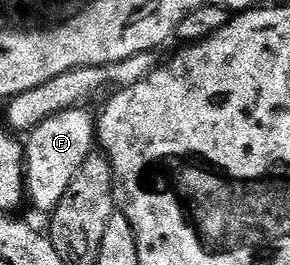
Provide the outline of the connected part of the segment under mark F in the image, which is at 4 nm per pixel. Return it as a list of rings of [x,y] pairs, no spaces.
[[[76,106],[53,114],[53,118],[45,118],[32,128],[25,140],[26,151],[26,199],[39,212],[50,214],[65,198],[65,190],[69,190],[69,182],[81,170],[85,158],[93,155],[97,144],[97,120],[86,112],[86,107]]]

